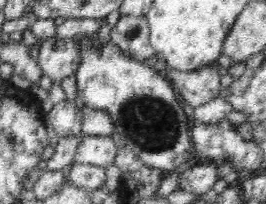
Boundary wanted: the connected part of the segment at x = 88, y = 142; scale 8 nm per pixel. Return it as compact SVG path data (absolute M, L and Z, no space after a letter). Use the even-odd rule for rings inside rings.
M81 135L73 162L106 167L116 158L114 140L108 136Z

